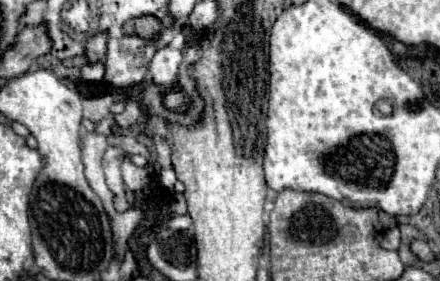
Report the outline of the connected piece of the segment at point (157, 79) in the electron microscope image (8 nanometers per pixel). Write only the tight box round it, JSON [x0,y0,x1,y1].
[150,48,182,88]

